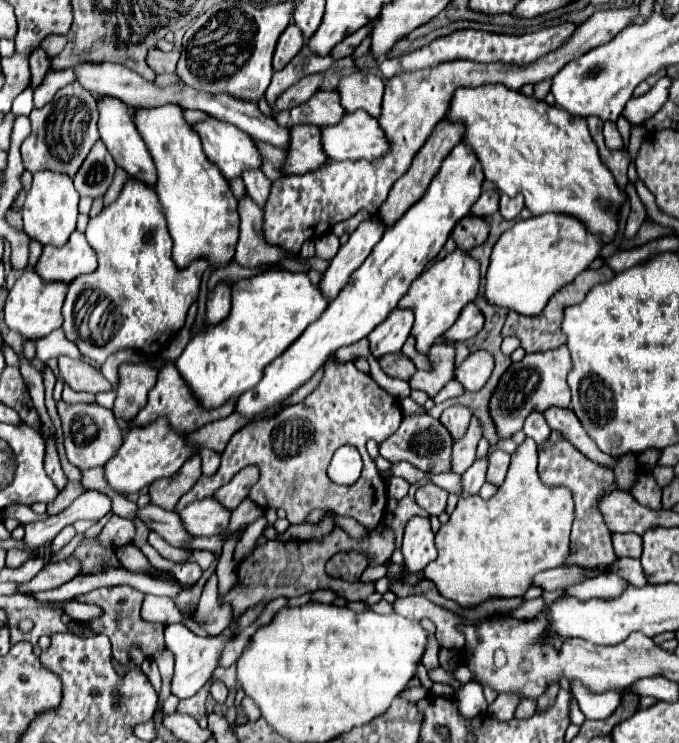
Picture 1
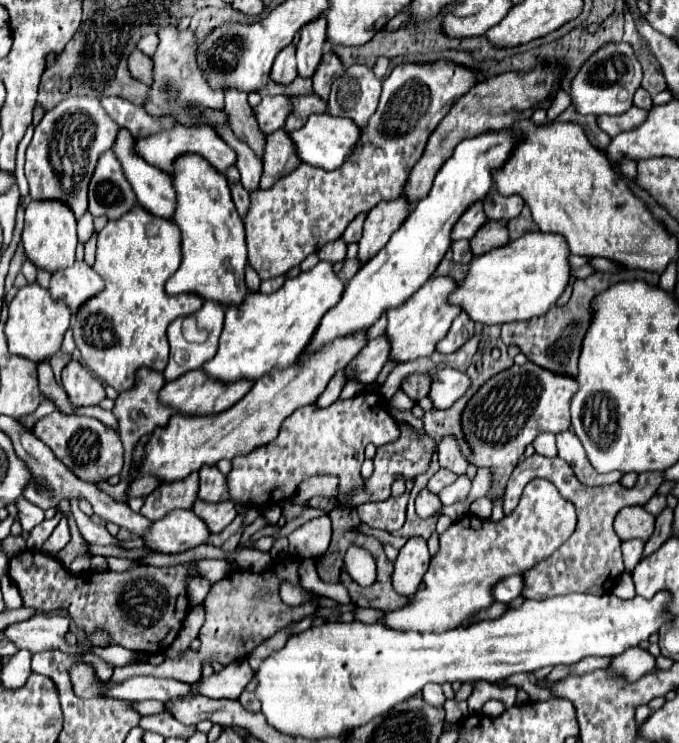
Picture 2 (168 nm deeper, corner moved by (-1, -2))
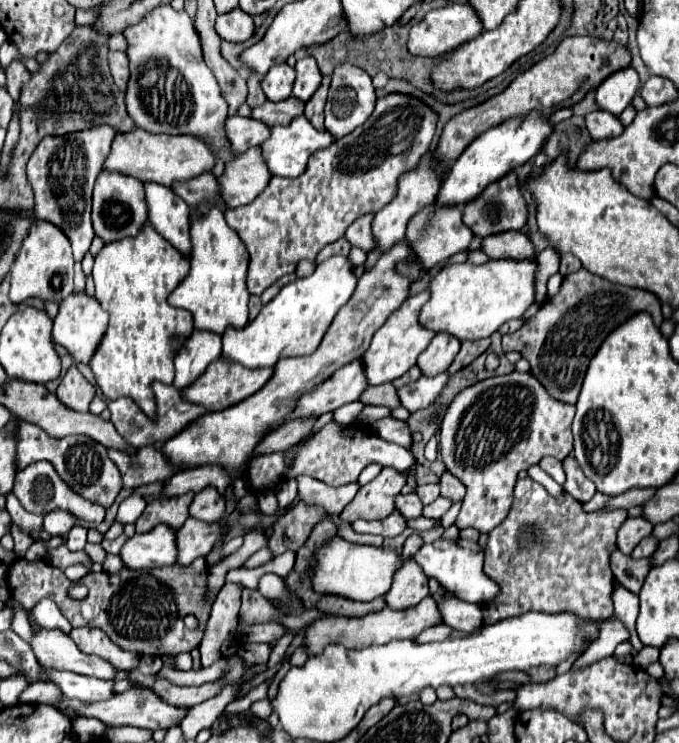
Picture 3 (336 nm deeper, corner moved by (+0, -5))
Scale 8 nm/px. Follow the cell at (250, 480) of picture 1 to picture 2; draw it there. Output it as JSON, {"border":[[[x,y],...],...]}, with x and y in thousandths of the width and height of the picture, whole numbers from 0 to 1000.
{"border":[[[289,676],[286,678],[286,692],[303,705],[309,719],[321,719],[327,716],[348,694],[345,678],[342,676],[321,676],[321,678],[309,678],[309,676]]]}

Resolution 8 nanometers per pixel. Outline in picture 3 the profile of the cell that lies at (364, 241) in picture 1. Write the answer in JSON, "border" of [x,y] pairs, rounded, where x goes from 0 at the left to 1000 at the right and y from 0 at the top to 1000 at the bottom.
{"border":[[[623,217],[614,227],[596,233],[591,241],[588,241],[588,257],[585,257],[585,265],[579,265],[561,284],[552,287],[552,295],[549,295],[549,319],[552,319],[552,327],[555,327],[555,338],[567,341],[570,335],[576,335],[576,330],[582,327],[591,327],[596,322],[596,308],[599,308],[599,300],[605,297],[605,292],[611,287],[617,287],[617,281],[623,279],[632,279],[638,276],[641,265],[644,265],[644,257],[647,257],[647,249],[649,249],[649,233],[641,230],[644,225],[635,219],[635,217]]]}

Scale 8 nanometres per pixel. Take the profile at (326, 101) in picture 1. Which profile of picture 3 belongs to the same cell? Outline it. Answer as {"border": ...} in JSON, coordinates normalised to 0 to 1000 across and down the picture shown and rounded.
{"border":[[[426,131],[411,139],[393,136],[390,141],[376,144],[370,157],[387,160],[393,168],[426,168],[426,163],[446,155],[446,147],[449,147],[449,139],[434,136],[434,131]]]}

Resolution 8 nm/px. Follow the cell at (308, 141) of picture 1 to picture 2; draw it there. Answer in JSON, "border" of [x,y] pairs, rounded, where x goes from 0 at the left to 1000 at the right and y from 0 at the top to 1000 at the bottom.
{"border":[[[409,175],[404,180],[395,180],[389,210],[386,210],[386,240],[383,240],[383,256],[401,250],[412,237],[421,231],[430,231],[442,215],[436,207],[430,207],[430,191],[424,191],[424,180],[418,175]]]}

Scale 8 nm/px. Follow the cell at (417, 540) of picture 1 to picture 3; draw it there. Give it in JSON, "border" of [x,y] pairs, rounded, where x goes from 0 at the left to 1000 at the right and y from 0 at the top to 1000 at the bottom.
{"border":[[[596,752],[594,760],[582,769],[567,809],[576,820],[599,820],[605,814],[614,814],[629,801],[632,801],[629,774],[623,771],[623,766],[617,766],[617,760],[611,760],[608,752]]]}

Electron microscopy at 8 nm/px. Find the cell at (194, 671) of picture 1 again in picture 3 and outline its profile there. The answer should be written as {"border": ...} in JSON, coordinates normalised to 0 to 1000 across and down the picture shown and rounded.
{"border":[[[69,900],[66,906],[69,908],[63,911],[63,917],[78,917],[81,922],[90,925],[93,935],[105,941],[146,946],[172,935],[166,917],[146,917],[137,911],[122,911],[105,903],[81,903],[81,900]]]}

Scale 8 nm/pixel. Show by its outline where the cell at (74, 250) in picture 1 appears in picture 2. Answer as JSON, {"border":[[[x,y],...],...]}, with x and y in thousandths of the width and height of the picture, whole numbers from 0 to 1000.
{"border":[[[109,353],[109,358],[94,363],[94,369],[77,369],[74,396],[80,404],[94,404],[106,423],[150,390],[150,374],[127,353]]]}

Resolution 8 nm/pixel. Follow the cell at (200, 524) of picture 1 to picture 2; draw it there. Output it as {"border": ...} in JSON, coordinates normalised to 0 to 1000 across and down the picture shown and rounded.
{"border":[[[253,686],[239,700],[224,703],[224,708],[209,719],[209,727],[224,743],[262,746],[300,732],[306,721],[300,703],[295,703],[283,686]]]}

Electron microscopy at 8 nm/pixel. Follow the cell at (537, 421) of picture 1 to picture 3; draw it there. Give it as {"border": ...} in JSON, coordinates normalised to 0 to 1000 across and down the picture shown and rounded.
{"border":[[[800,615],[794,626],[797,626],[797,631],[800,631],[803,637],[809,637],[823,653],[829,653],[832,637],[829,637],[829,629],[826,629],[826,620],[823,620],[823,618],[817,618],[817,615]]]}

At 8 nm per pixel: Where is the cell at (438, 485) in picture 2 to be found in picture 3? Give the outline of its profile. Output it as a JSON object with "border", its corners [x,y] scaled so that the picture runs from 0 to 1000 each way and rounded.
{"border":[[[638,650],[638,653],[623,653],[614,658],[614,666],[620,669],[623,680],[632,680],[635,674],[641,674],[647,669],[649,658],[647,658],[647,650]]]}

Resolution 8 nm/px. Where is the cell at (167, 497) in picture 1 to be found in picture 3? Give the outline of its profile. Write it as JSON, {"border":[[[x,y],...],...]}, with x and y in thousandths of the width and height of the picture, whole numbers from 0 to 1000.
{"border":[[[272,664],[270,669],[246,669],[246,672],[219,674],[214,688],[208,690],[208,696],[199,701],[202,717],[216,717],[234,704],[264,712],[272,704],[272,699],[278,696],[281,674],[284,674],[284,664]]]}

